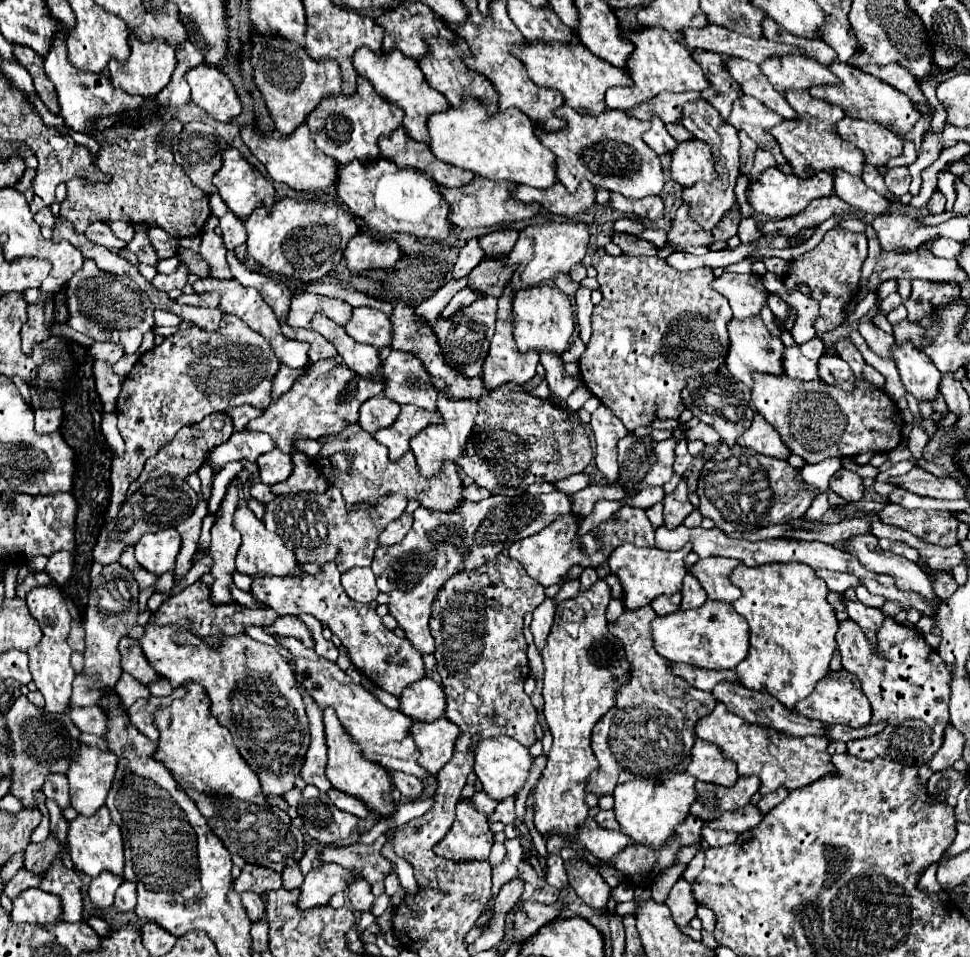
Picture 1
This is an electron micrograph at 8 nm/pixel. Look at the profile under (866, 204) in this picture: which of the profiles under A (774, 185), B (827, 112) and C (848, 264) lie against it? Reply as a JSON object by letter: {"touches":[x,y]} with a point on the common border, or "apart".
{"A":{"touches":[833,182]},"B":{"touches":[846,172]},"C":"apart"}

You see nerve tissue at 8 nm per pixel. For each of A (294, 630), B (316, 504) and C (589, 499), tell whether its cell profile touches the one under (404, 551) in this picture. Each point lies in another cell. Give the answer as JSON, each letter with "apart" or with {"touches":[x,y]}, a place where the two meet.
{"A":"apart","B":{"touches":[373,556]},"C":{"touches":[570,503]}}

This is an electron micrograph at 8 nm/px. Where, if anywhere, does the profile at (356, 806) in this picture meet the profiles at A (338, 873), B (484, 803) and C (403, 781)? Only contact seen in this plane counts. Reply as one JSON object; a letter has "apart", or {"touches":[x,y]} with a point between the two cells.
{"A":"apart","B":"apart","C":"apart"}

